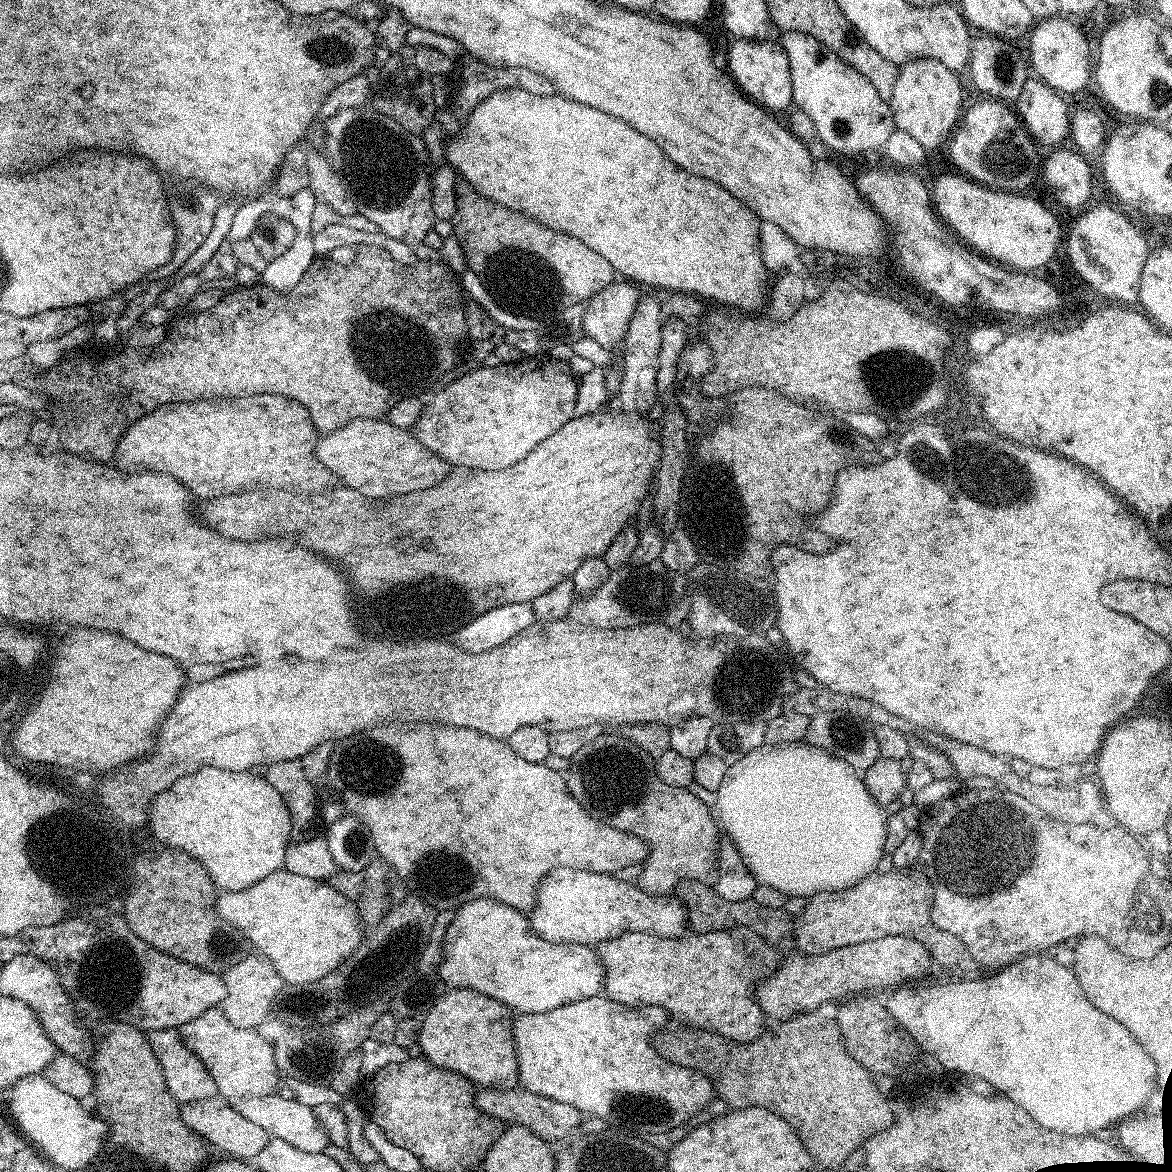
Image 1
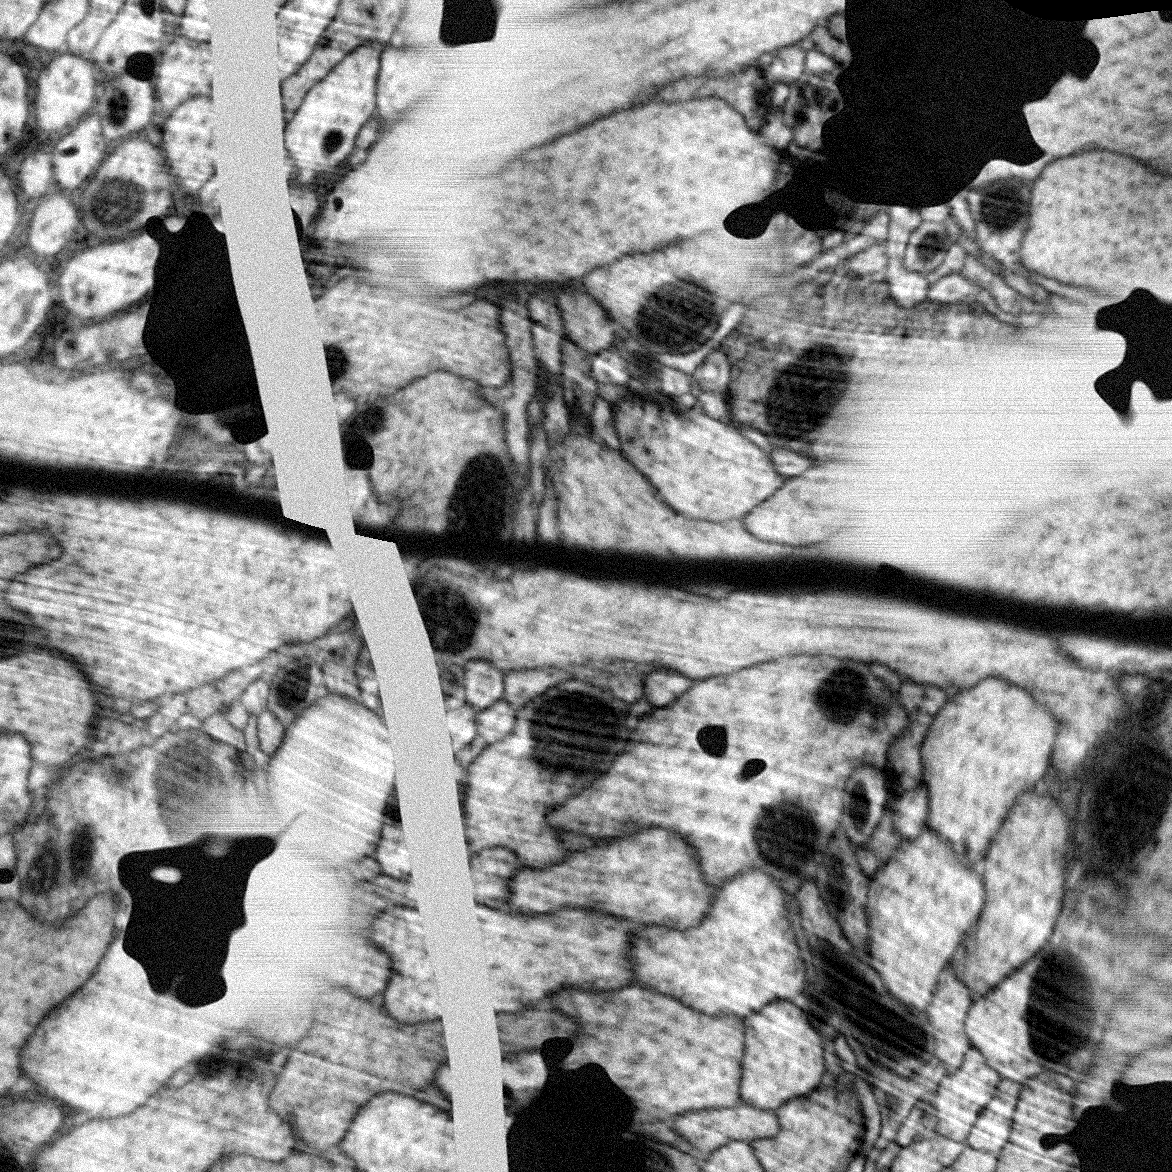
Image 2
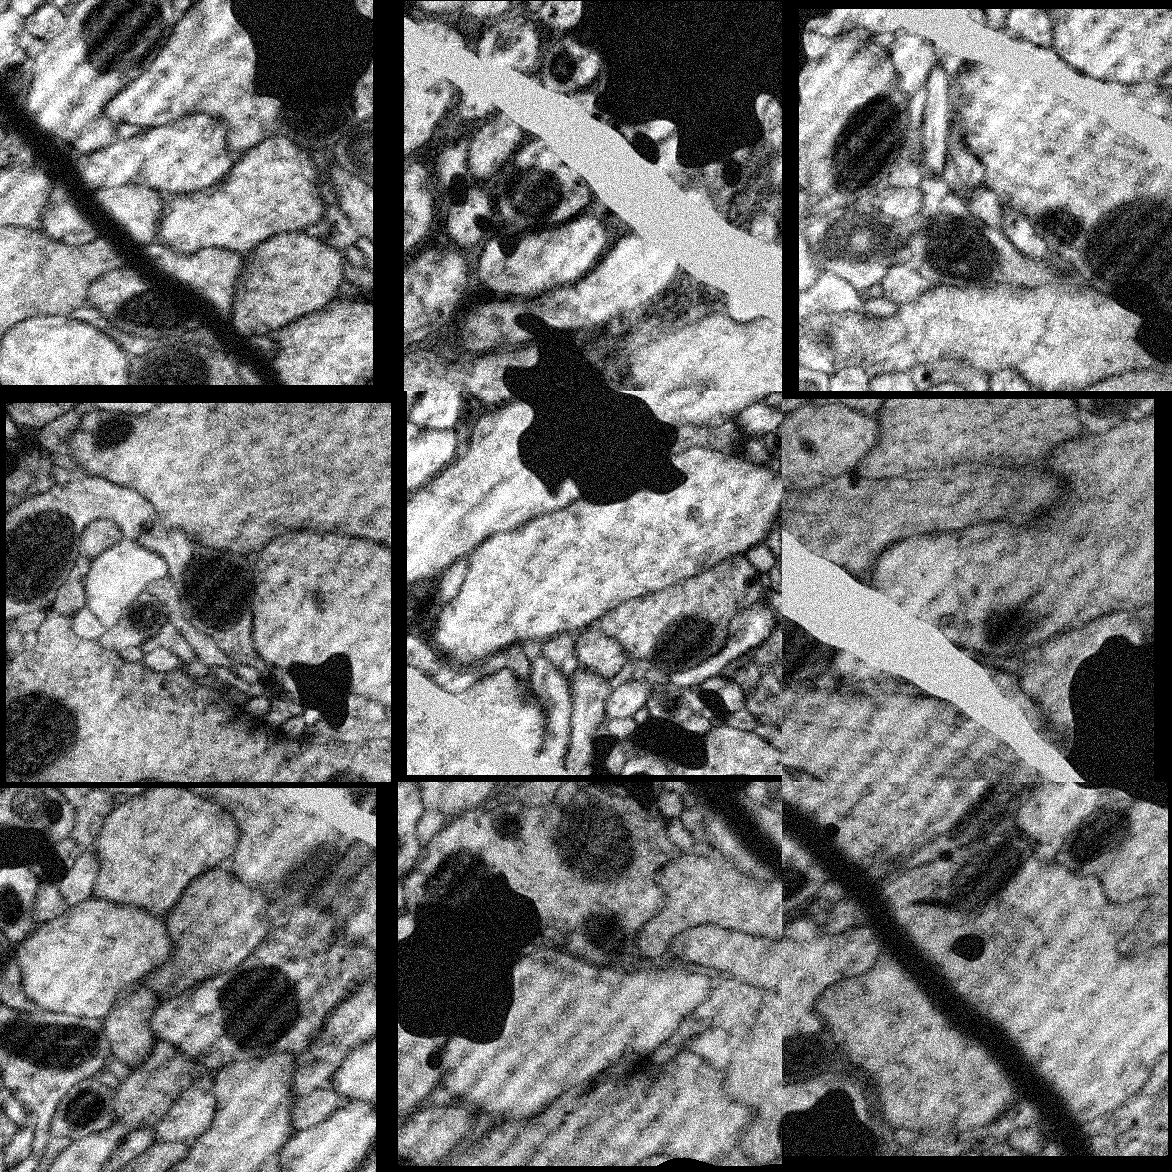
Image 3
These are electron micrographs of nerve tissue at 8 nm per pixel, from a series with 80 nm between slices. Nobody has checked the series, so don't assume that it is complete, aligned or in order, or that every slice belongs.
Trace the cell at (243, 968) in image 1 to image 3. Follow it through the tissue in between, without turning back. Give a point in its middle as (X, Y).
(124, 1026)

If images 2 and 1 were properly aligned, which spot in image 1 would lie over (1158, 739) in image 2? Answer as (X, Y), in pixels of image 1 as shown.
(39, 816)

